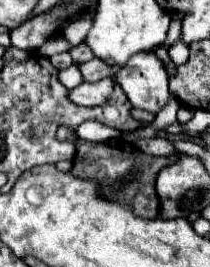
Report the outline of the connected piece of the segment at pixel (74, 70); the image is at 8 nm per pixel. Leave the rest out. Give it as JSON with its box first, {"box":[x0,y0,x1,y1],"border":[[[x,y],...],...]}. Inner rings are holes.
{"box":[60,63,84,89],"border":[[[74,63],[72,67],[68,67],[68,69],[62,69],[60,71],[60,81],[68,87],[68,89],[74,89],[74,87],[78,87],[84,79],[82,79],[82,73],[80,73],[80,65],[78,63]]]}

